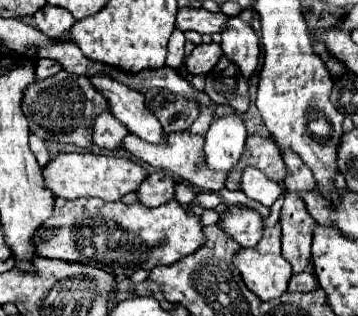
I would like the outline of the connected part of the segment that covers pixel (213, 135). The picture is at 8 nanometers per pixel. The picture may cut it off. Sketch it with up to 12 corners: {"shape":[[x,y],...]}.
{"shape":[[239,113],[213,117],[205,159],[213,171],[231,171],[245,147]]}

